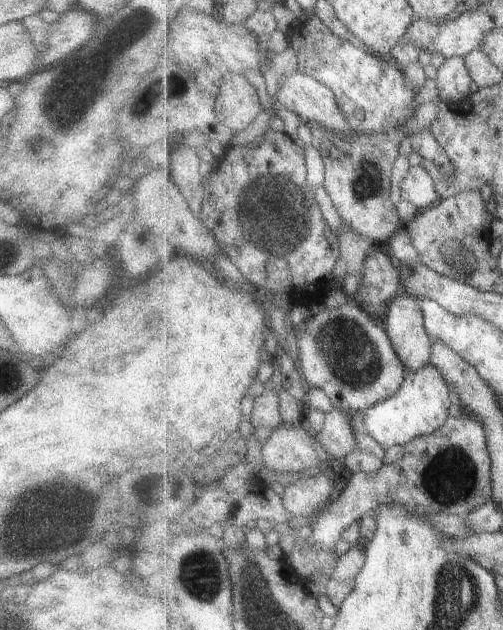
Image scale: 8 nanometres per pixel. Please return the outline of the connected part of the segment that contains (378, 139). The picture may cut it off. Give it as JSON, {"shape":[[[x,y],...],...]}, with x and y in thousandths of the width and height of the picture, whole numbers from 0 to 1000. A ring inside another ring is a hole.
{"shape":[[[871,162],[839,163],[825,171],[823,181],[803,194],[799,203],[783,203],[771,213],[732,213],[722,208],[676,213],[630,194],[610,194],[618,205],[620,229],[636,241],[646,262],[640,292],[670,340],[680,352],[696,356],[708,368],[740,375],[748,389],[765,389],[791,368],[795,359],[787,327],[775,317],[779,260],[797,244],[795,225],[819,210],[855,202],[871,178]]]}

